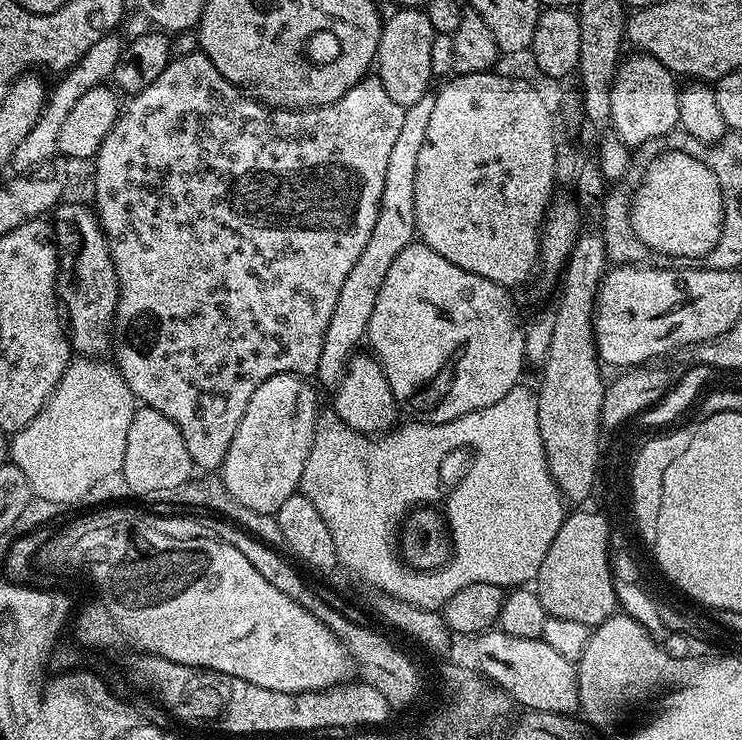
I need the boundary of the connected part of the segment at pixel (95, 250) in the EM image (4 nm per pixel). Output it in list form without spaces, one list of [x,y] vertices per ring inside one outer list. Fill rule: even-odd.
[[[64,202],[55,209],[54,239],[58,253],[56,294],[66,317],[69,341],[84,358],[100,358],[110,348],[110,325],[116,312],[116,271],[108,253],[108,243],[91,207]]]

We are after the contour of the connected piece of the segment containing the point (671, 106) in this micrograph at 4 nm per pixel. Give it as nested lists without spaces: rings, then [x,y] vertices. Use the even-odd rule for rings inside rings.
[[[632,55],[636,56],[630,57],[629,60],[627,57],[617,68],[610,94],[611,131],[619,137],[621,143],[629,146],[648,144],[651,140],[666,135],[672,127],[675,129],[680,123],[677,77],[653,56]]]

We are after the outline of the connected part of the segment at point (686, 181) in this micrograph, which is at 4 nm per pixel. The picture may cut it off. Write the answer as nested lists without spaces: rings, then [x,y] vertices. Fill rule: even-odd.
[[[672,150],[649,164],[644,181],[631,193],[628,213],[636,237],[661,257],[703,257],[720,237],[724,199],[718,178],[703,159]]]

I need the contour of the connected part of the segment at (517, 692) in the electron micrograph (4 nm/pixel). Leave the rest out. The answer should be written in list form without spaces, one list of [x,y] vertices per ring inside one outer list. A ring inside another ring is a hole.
[[[499,630],[479,633],[475,667],[496,687],[507,692],[521,709],[533,712],[575,713],[580,707],[580,677],[575,663],[557,654],[544,640],[514,638]]]

